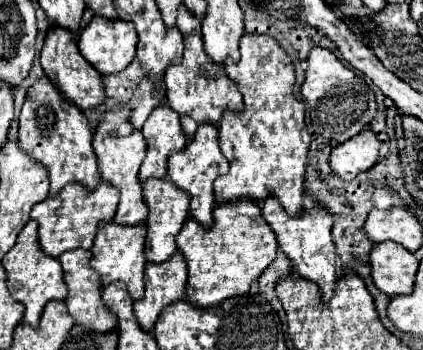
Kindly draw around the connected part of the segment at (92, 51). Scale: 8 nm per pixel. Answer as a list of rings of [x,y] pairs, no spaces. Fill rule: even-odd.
[[[94,16],[82,30],[78,48],[80,54],[102,74],[122,72],[136,56],[136,30],[122,20],[104,20]]]

